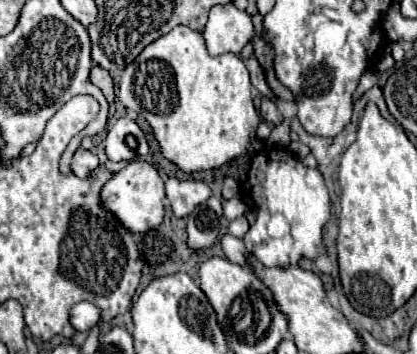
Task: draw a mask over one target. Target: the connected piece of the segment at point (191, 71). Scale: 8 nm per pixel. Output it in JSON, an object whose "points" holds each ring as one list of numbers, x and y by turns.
{"points":[[177,25,167,35,161,35,149,43,139,57,125,67,119,83,119,101,127,109,133,109,137,115,147,119,155,139,159,141,163,157,185,173,215,169,247,151,253,153,261,149,261,145,255,141,255,131,261,119,253,107,249,73,243,61,233,53,211,57,203,35,185,25]]}

